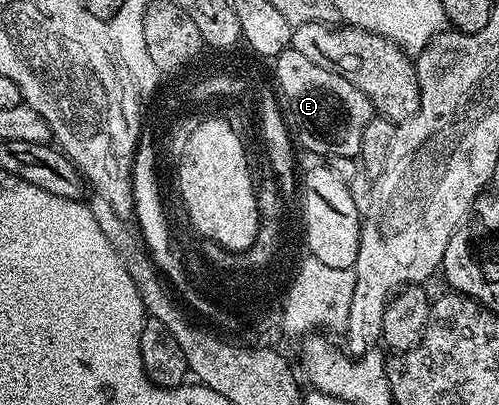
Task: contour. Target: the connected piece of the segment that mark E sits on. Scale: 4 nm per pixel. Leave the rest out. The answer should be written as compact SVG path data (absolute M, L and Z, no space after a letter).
M291 46L274 56L273 63L273 87L292 140L299 147L301 145L320 157L336 155L355 159L361 149L365 125L369 125L373 117L373 108L365 93L361 93L357 85L345 81L345 77L341 77L336 71L318 61L309 61L309 57L297 53L297 49Z

